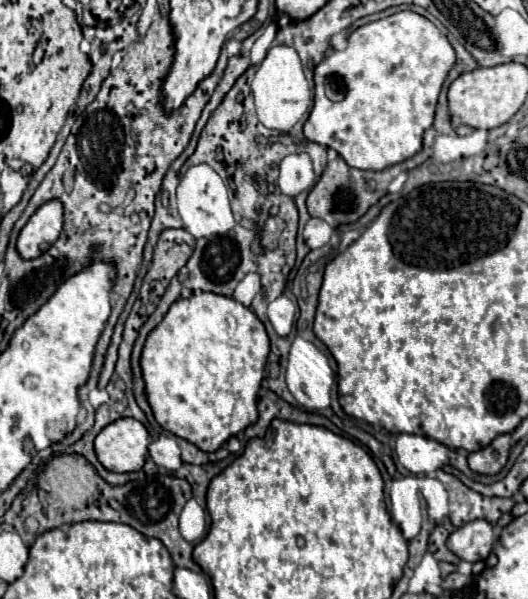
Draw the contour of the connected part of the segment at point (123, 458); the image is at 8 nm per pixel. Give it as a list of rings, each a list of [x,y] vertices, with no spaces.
[[[120,418],[102,428],[96,436],[96,456],[110,472],[138,472],[146,462],[146,448],[150,434],[142,422],[134,418]]]

